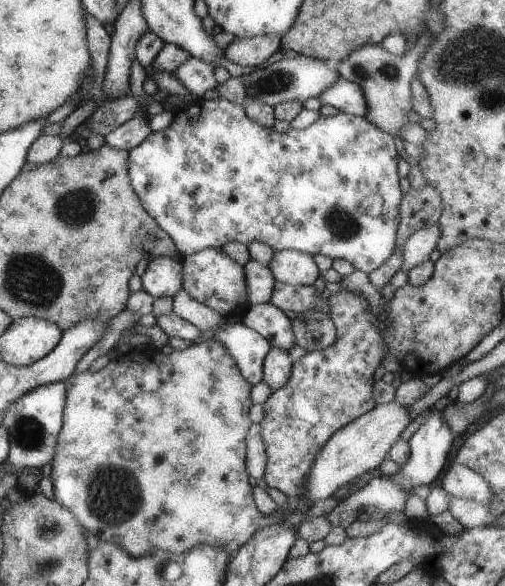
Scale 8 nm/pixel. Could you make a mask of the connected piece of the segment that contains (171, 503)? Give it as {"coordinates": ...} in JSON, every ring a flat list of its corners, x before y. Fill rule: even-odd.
{"coordinates":[[215,337,197,341,184,350,173,350,167,355,161,354,159,350,149,349,119,353,98,371,87,368,82,372,73,372,64,379,64,384,66,390,61,427,53,448,50,478,54,500,71,512,81,528,102,542,121,546,129,555,137,557,151,547,171,553,183,553,200,545,221,548,232,555,261,527,261,514,253,502,252,488,247,482,249,471,246,468,245,440,248,427,252,424,247,416,247,411,253,404,250,398,251,385,241,377,234,359],[121,449,131,449,133,453,137,451,137,455,133,459,125,459,123,455,119,455]]}

